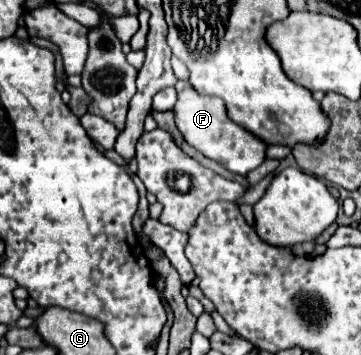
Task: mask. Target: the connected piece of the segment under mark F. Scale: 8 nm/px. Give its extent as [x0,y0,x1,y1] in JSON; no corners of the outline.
[172,88,268,176]

